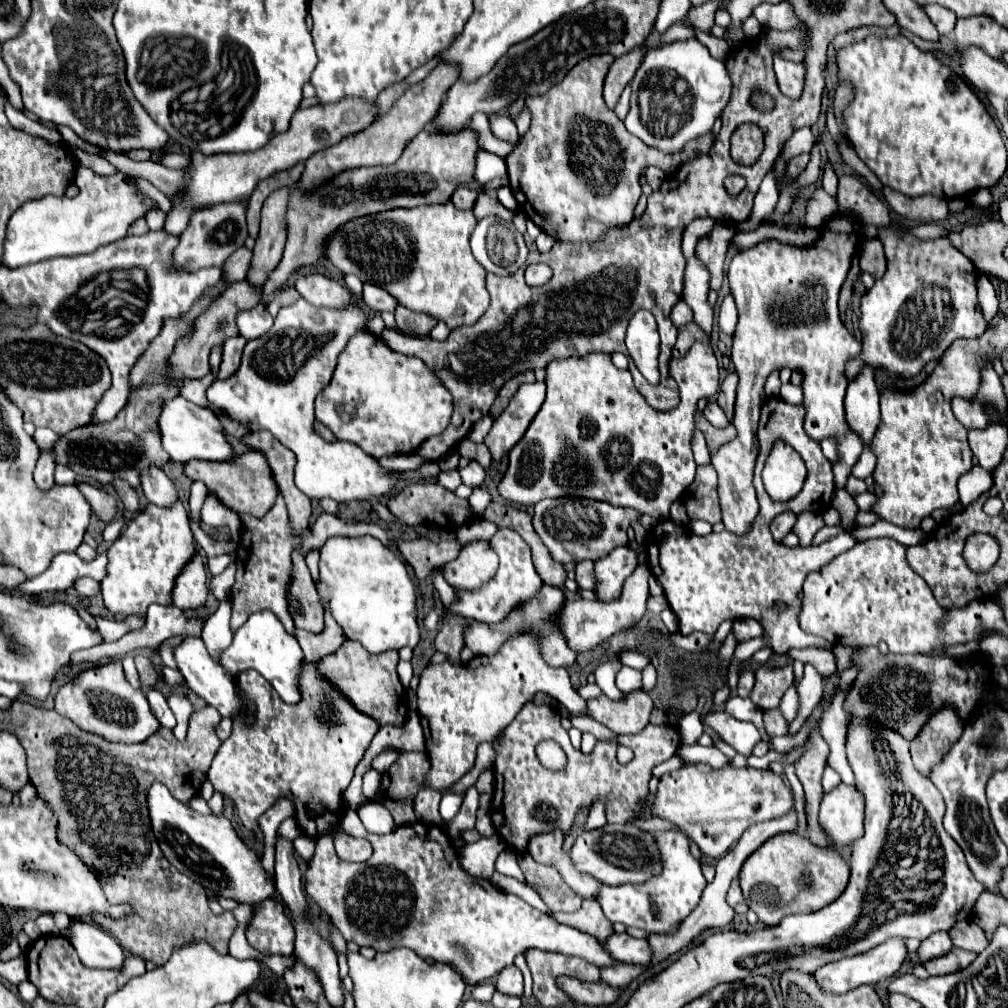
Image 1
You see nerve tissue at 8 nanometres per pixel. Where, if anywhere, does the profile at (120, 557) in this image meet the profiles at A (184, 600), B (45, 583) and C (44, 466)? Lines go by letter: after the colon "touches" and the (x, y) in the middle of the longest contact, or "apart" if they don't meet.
A: touches (178, 575)
B: touches (105, 567)
C: apart

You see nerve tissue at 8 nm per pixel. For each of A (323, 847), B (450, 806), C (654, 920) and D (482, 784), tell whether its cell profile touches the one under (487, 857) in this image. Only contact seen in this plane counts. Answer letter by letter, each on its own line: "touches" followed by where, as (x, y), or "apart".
A: touches (466, 871)
B: apart
C: apart
D: apart

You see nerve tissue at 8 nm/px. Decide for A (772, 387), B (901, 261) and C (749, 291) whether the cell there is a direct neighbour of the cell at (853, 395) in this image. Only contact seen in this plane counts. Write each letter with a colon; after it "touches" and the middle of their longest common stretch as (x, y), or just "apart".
A: apart
B: touches (861, 369)
C: touches (846, 418)

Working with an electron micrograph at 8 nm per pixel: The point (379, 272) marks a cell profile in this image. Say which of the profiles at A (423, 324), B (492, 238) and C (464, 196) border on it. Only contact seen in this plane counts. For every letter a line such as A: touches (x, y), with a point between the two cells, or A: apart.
A: touches (418, 311)
B: touches (472, 250)
C: touches (459, 207)

